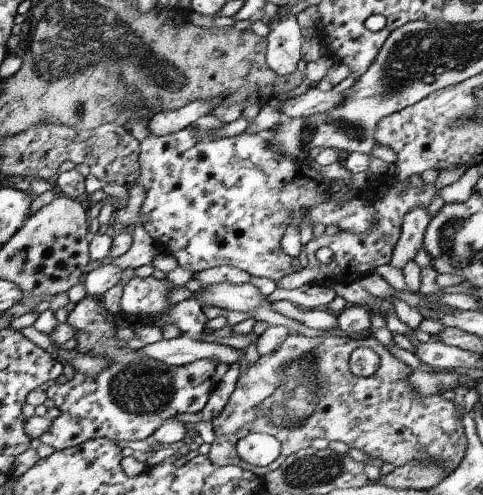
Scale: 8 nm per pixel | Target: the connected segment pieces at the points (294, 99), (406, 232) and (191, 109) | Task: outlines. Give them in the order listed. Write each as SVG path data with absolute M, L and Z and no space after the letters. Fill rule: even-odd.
M316 86L298 95L286 98L278 104L278 111L283 116L306 117L312 114L326 113L332 106L338 105L344 92L320 92Z
M414 208L404 216L399 238L392 248L391 266L402 269L407 262L413 262L415 252L423 246L422 240L429 221L426 209Z
M193 101L174 111L159 111L148 118L147 130L155 136L168 135L185 127L197 120L199 116L208 114L217 102Z

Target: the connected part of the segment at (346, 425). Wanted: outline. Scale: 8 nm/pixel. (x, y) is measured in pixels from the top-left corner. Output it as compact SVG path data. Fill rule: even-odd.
M291 332L275 352L260 356L248 367L243 376L236 377L235 389L229 400L219 415L211 421L214 438L206 457L214 465L239 466L241 459L237 458L234 446L240 438L251 433L265 433L276 438L281 444L281 458L306 449L315 439L325 439L328 442L340 440L348 447L357 448L367 456L379 458L394 467L413 459L433 459L446 470L446 474L463 458L466 436L452 400L443 400L439 394L422 399L418 397L406 382L406 374L410 368L389 354L373 336L352 340L347 336L307 337ZM357 347L367 347L378 354L379 364L372 375L360 377L351 374L348 367L349 355Z

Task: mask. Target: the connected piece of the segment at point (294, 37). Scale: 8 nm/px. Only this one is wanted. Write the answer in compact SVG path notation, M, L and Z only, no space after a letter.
M279 5L276 15L268 19L269 32L265 38L265 64L280 77L295 72L302 43L300 27L287 8L287 5Z

